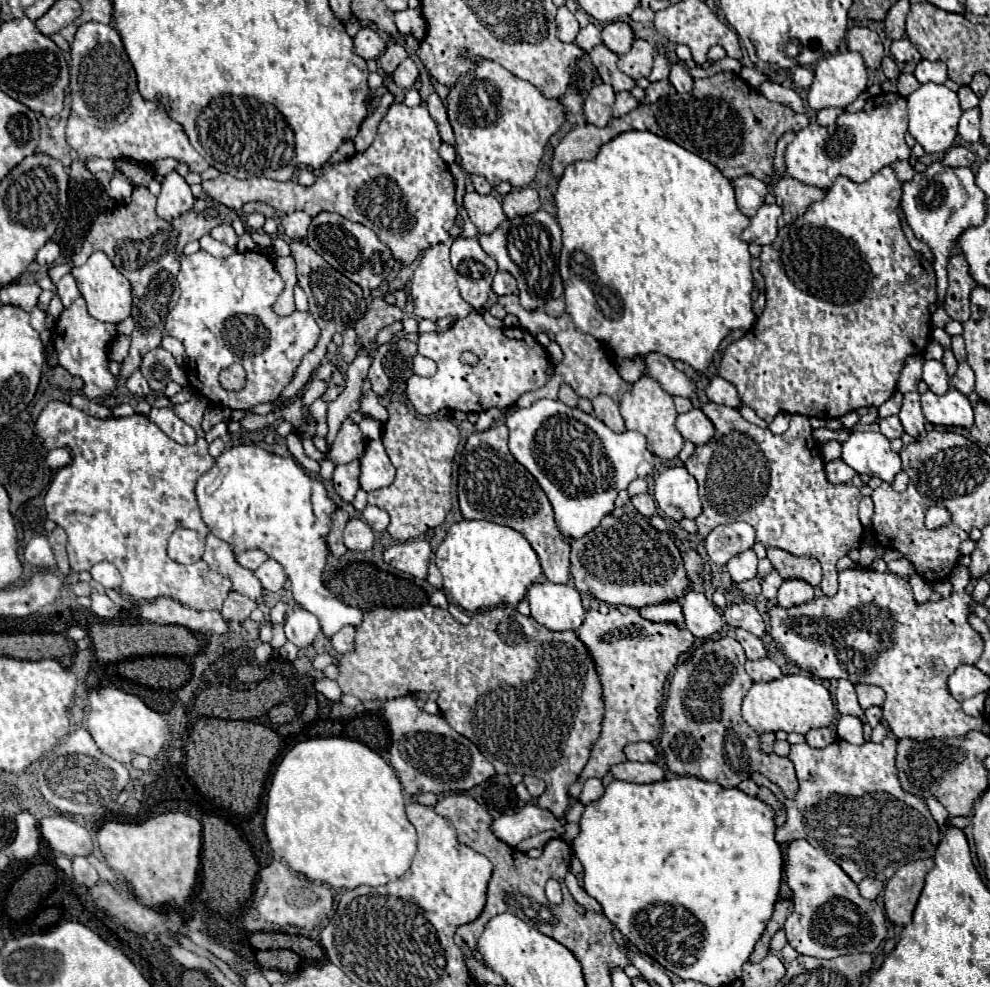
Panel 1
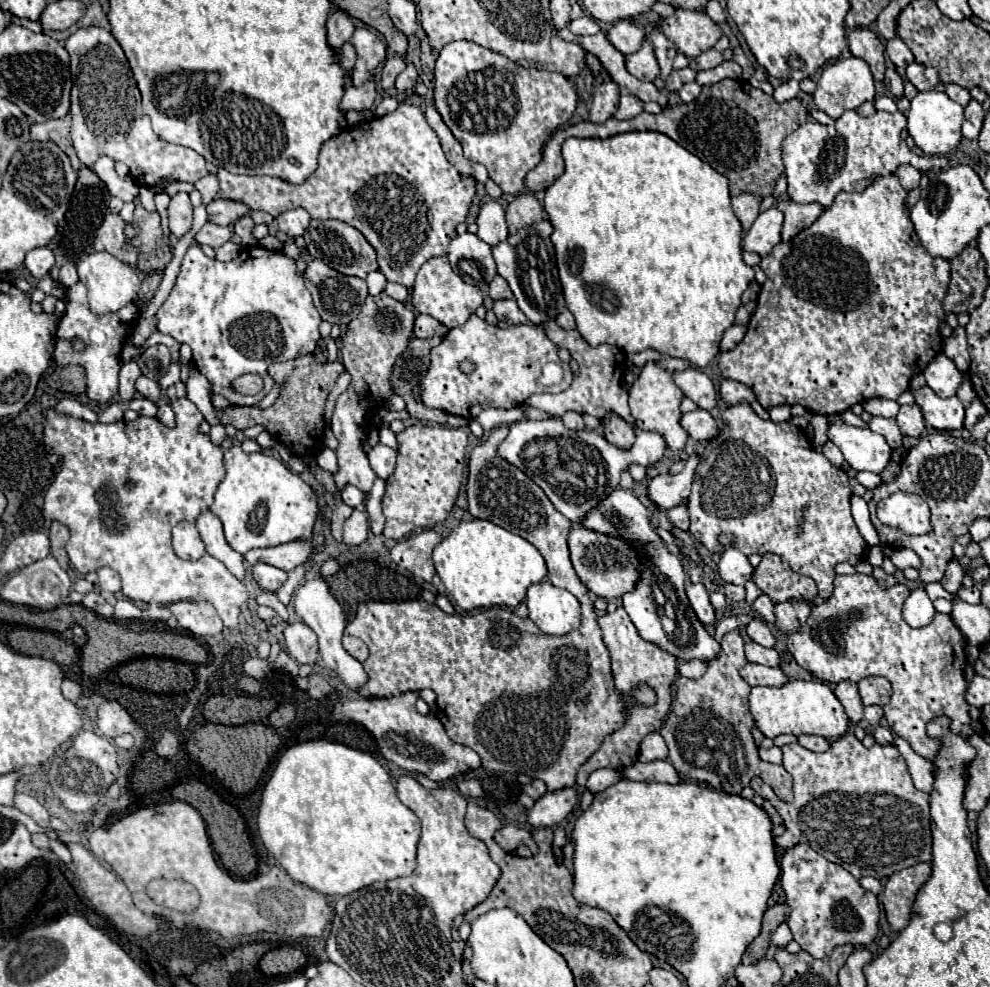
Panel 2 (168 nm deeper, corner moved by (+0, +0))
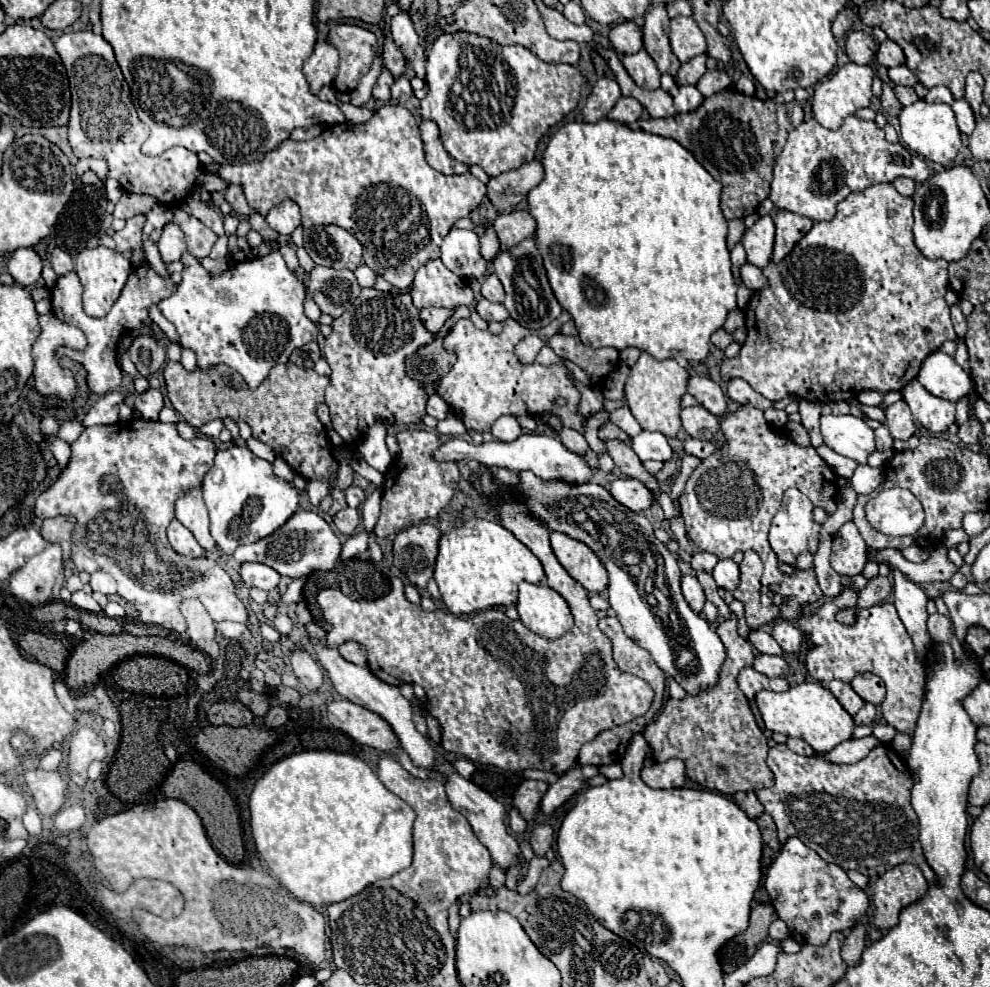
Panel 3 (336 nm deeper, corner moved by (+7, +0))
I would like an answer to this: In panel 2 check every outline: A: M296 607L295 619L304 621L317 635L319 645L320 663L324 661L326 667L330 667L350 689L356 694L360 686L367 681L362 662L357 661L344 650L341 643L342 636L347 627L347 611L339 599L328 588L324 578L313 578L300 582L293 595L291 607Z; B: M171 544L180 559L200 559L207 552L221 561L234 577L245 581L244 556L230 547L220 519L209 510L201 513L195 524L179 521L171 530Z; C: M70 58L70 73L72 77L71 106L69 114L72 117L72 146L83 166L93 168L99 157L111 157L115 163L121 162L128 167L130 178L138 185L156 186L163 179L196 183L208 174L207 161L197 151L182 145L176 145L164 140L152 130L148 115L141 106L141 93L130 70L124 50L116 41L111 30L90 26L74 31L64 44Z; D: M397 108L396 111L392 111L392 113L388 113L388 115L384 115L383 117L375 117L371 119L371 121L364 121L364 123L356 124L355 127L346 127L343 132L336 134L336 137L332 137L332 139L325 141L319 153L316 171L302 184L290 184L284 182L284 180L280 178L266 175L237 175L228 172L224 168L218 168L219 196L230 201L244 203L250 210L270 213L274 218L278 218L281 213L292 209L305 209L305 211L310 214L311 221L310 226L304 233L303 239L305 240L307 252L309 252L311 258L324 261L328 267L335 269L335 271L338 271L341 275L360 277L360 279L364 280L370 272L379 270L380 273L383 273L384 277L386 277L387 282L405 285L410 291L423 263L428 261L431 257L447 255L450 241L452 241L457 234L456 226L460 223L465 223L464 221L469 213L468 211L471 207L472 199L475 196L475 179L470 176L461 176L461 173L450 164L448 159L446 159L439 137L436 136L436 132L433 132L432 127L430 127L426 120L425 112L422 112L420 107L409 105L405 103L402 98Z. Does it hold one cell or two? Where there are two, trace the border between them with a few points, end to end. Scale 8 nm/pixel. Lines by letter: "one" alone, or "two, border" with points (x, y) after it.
A: one
B: two, border (195, 524), (199, 537), (207, 551)
C: one
D: two, border (311, 219), (337, 218), (351, 224), (375, 250), (379, 269)

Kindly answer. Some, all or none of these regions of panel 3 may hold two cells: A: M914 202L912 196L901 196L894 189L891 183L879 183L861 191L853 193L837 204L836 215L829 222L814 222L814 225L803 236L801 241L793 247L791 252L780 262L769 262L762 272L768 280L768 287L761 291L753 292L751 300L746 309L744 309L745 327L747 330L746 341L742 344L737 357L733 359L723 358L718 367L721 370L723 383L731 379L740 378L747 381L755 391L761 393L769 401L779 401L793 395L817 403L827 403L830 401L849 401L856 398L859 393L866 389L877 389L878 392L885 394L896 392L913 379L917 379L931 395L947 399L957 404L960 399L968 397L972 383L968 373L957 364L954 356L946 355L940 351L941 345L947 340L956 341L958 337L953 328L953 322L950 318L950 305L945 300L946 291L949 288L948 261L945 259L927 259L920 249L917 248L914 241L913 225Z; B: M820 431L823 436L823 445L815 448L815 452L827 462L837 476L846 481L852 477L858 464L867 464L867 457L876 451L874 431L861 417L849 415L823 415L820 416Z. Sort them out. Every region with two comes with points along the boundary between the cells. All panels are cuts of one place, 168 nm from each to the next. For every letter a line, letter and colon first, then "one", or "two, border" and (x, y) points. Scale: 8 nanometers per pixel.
A: two, border (939, 350), (933, 350), (922, 361), (916, 377)
B: two, border (823, 444), (842, 456), (854, 459), (858, 463)

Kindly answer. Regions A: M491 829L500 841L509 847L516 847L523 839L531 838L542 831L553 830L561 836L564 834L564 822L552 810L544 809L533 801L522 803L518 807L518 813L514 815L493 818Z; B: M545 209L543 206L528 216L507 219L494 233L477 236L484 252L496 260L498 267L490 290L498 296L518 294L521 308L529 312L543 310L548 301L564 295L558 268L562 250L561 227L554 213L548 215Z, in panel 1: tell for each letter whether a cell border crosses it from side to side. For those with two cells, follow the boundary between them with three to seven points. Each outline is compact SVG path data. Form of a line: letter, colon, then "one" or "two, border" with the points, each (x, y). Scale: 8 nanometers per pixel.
A: one
B: two, border (498, 271), (507, 272), (515, 280), (518, 293)

